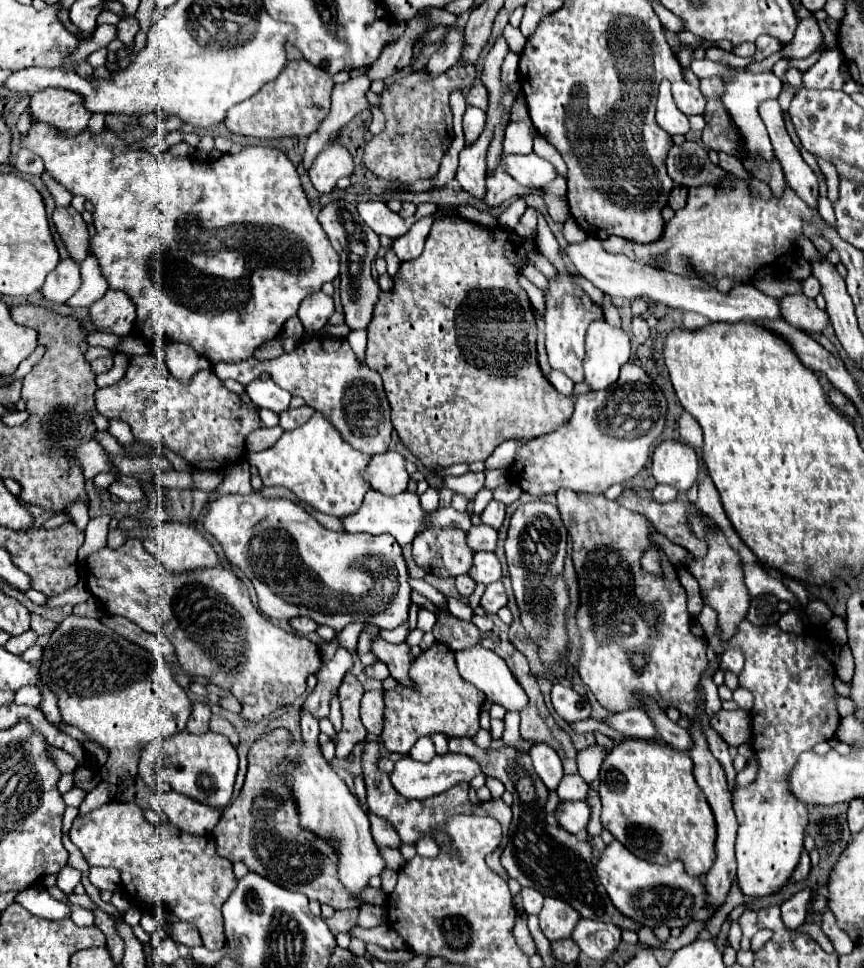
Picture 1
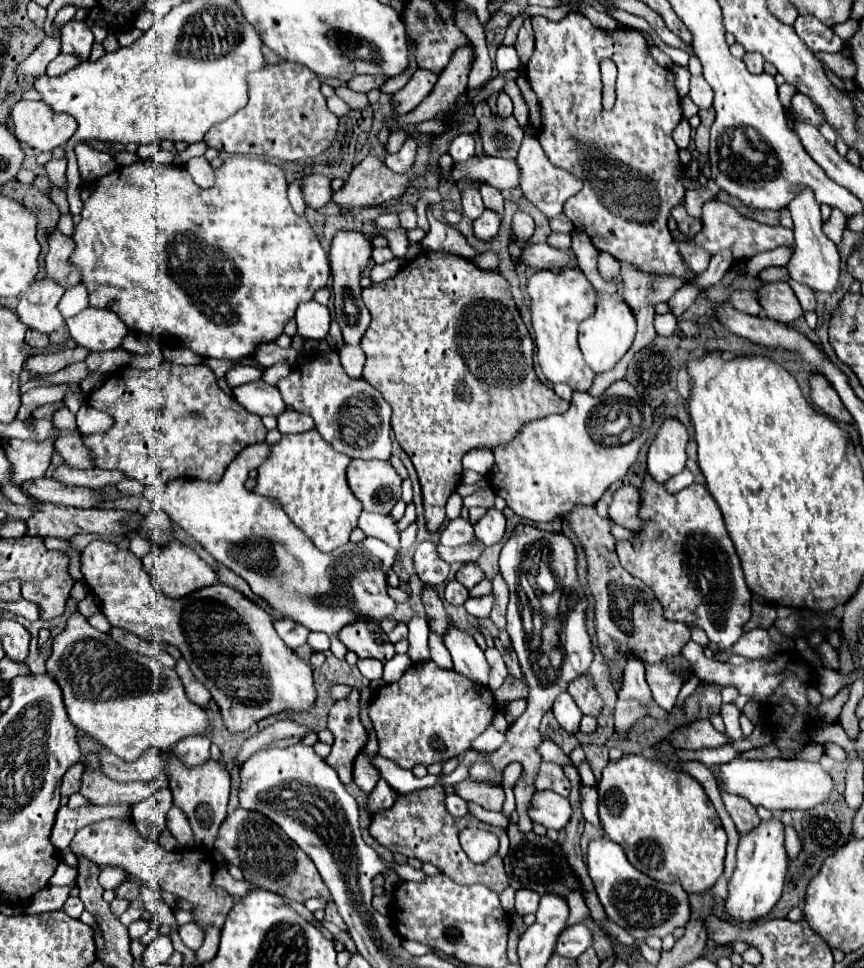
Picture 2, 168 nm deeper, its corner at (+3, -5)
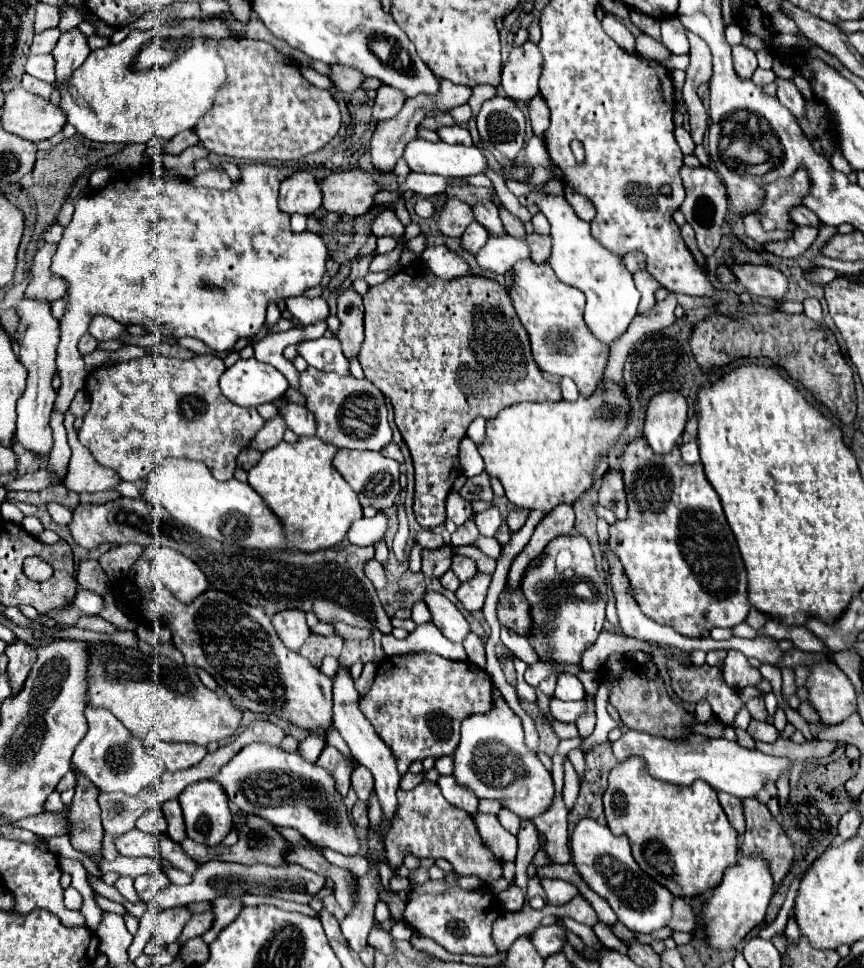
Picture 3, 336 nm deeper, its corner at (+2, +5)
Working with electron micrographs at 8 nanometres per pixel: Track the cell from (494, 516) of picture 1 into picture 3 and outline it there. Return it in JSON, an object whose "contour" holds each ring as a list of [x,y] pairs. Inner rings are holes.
{"contour":[[[492,506],[486,512],[474,514],[474,522],[476,522],[476,526],[478,526],[482,536],[494,536],[498,526],[500,526],[500,522],[502,522],[502,516],[500,516],[500,510]]]}

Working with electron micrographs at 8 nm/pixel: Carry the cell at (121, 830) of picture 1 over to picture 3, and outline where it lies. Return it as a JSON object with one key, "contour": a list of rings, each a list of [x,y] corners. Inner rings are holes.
{"contour":[[[132,830],[120,836],[116,842],[116,850],[120,856],[158,856],[156,838],[152,834],[144,834],[140,830]]]}

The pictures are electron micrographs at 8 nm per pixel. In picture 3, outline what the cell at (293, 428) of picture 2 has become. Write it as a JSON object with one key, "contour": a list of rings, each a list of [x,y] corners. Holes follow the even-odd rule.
{"contour":[[[294,402],[284,406],[284,420],[288,424],[288,428],[298,434],[298,436],[314,436],[316,432],[316,422],[314,422],[314,414],[306,408],[306,406],[298,406]]]}

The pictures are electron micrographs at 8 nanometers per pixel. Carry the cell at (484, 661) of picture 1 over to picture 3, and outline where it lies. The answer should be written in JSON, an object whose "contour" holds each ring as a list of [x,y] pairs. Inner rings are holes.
{"contour":[[[426,592],[424,602],[432,614],[432,622],[438,626],[438,630],[448,640],[462,642],[470,634],[470,626],[468,626],[466,618],[446,596],[442,596],[438,592]]]}

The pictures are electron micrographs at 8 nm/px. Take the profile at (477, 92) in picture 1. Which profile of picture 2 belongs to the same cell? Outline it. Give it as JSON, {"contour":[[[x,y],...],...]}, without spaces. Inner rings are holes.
{"contour":[[[487,102],[475,104],[475,116],[481,124],[485,154],[501,156],[501,158],[515,158],[517,150],[521,146],[521,140],[523,140],[519,122],[513,116],[509,116],[505,120],[497,118],[489,110]]]}

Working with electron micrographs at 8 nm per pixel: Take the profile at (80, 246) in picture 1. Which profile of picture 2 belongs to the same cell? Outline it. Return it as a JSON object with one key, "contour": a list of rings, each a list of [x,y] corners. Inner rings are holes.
{"contour":[[[55,228],[53,234],[49,236],[49,254],[45,258],[45,268],[47,278],[53,278],[67,288],[75,286],[81,280],[79,268],[71,264],[73,250],[75,250],[73,236],[65,236],[61,234],[59,228]]]}

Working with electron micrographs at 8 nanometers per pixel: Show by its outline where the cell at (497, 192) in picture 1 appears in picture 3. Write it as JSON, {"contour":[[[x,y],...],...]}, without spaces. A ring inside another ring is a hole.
{"contour":[[[472,222],[466,232],[462,234],[462,248],[466,248],[470,254],[478,252],[478,248],[482,248],[482,244],[486,244],[490,236],[486,236],[486,230],[482,228],[482,224]]]}

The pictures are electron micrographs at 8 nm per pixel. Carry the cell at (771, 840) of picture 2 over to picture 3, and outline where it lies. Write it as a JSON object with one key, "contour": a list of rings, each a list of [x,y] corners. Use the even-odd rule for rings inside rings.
{"contour":[[[740,856],[738,866],[724,872],[720,886],[712,892],[712,898],[702,908],[702,926],[708,946],[714,950],[730,950],[738,946],[744,936],[764,920],[772,894],[774,884],[766,862],[760,856]]]}

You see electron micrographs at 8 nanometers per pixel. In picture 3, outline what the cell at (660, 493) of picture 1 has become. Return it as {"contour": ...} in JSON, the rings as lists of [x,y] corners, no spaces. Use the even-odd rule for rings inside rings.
{"contour":[[[696,438],[694,440],[690,440],[688,444],[682,444],[682,458],[686,460],[686,462],[698,462],[700,460],[700,456],[698,456],[698,442],[696,442]]]}

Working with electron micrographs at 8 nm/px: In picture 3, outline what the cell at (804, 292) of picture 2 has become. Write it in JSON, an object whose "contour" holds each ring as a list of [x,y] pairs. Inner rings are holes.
{"contour":[[[808,298],[804,300],[804,314],[816,322],[822,320],[822,308],[820,308],[820,302],[816,298]]]}

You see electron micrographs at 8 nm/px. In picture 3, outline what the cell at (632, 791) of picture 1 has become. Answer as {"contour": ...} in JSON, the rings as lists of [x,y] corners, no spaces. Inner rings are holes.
{"contour":[[[638,758],[620,762],[610,772],[608,782],[604,810],[612,834],[626,834],[638,866],[674,896],[698,896],[716,888],[724,870],[738,864],[738,834],[710,784],[698,780],[690,788],[678,788],[650,780]]]}

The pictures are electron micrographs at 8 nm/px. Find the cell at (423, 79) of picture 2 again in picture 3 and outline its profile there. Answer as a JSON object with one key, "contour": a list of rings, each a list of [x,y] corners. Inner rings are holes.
{"contour":[[[380,86],[380,88],[378,88],[378,94],[376,94],[376,98],[374,98],[372,118],[374,118],[376,122],[390,120],[394,114],[400,112],[404,100],[406,100],[406,98],[404,98],[402,92],[398,92],[396,88]]]}

